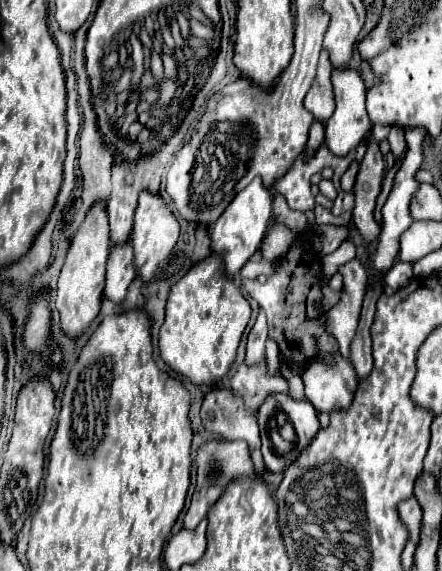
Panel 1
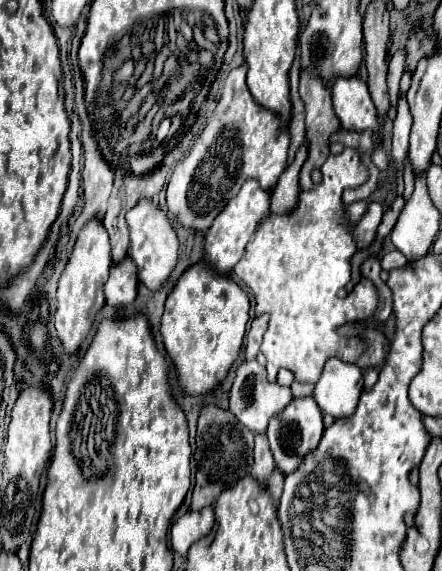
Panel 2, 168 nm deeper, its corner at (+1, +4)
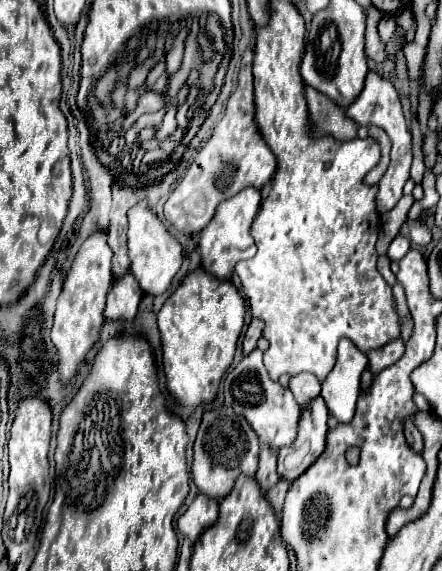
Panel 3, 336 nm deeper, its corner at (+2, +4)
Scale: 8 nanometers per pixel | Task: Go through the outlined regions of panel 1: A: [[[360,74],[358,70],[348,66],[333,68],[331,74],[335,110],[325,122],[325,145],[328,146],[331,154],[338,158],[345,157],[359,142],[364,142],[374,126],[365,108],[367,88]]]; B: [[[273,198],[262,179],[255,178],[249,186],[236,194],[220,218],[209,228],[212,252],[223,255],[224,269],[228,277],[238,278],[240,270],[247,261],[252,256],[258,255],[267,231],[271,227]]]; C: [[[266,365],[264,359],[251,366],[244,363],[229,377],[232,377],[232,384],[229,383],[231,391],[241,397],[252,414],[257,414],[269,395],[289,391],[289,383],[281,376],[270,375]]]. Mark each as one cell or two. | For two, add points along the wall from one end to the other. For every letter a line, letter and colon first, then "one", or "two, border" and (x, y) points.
A: one
B: one
C: one

